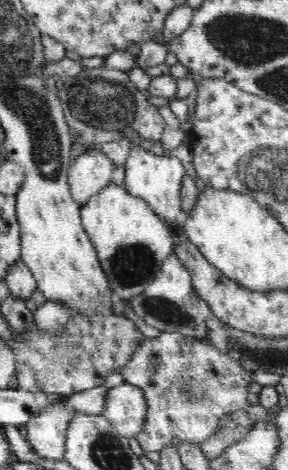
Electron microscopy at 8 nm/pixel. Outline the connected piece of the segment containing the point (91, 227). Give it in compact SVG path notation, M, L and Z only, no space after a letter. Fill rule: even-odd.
M106 185L93 193L82 206L80 218L85 232L95 245L116 299L132 300L143 293L156 280L163 260L174 248L170 227L158 219L145 200L129 194L121 186Z

